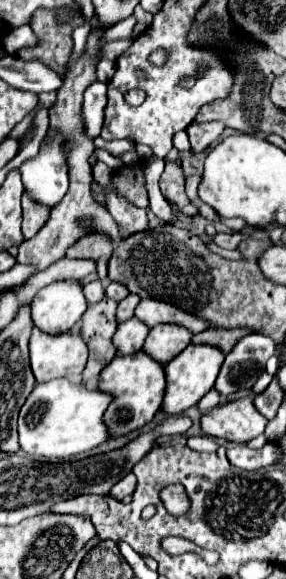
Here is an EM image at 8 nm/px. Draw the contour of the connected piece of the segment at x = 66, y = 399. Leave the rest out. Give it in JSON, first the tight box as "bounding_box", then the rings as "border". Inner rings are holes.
{"bounding_box":[18,377,112,463],"border":[[[66,377],[38,383],[20,409],[18,433],[22,451],[44,462],[58,463],[86,453],[110,439],[110,431],[104,423],[104,413],[112,403],[112,395],[100,389],[86,389],[82,383],[70,383]]]}

